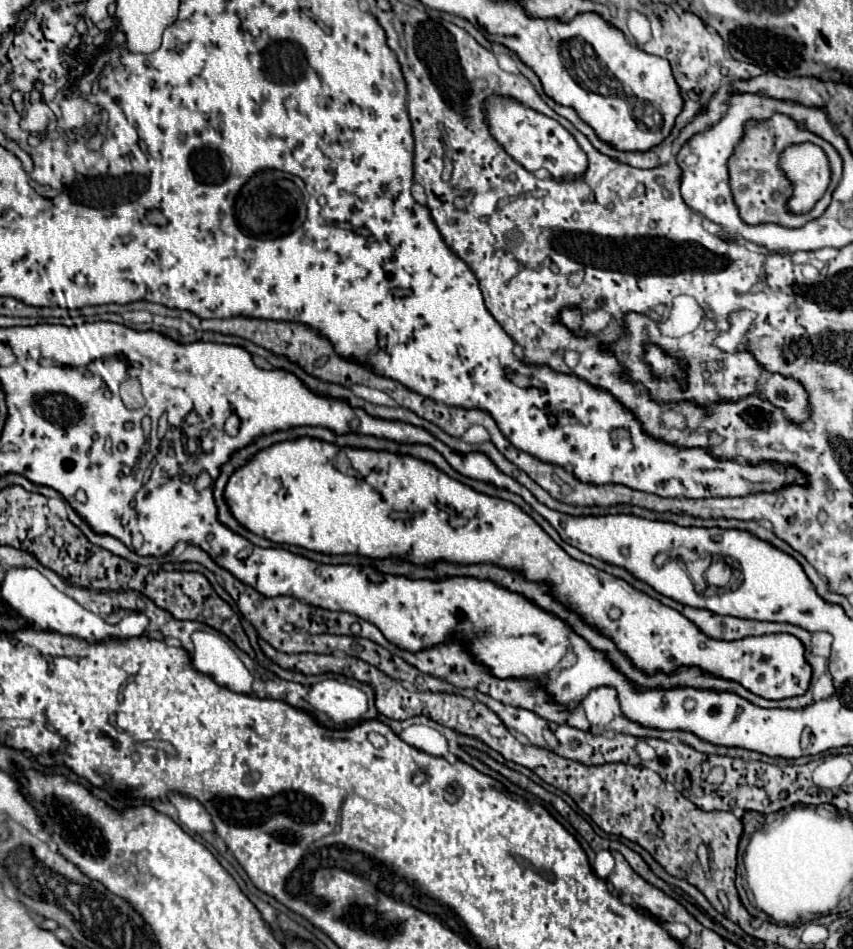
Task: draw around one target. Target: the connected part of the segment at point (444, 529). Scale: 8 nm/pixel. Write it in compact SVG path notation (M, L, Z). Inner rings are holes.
M309 436L271 444L255 454L247 462L247 468L237 468L229 476L223 490L229 512L253 534L277 544L295 544L325 554L399 556L415 564L433 564L435 560L459 564L489 562L519 570L527 580L547 580L553 584L551 592L557 600L577 610L619 646L623 644L625 652L633 652L635 656L629 656L629 660L645 672L671 672L681 664L697 664L711 674L743 684L767 700L793 698L809 690L813 668L797 636L765 634L735 642L711 640L677 610L663 606L613 574L573 560L517 504L481 494L449 478L431 462L387 450L342 448L359 473L358 477L343 476L331 466L339 450L331 442ZM403 470L405 478L397 486L381 486L381 482L391 482L391 476L403 476ZM445 508L459 510L467 522L451 528ZM611 608L619 608L621 618L611 620Z

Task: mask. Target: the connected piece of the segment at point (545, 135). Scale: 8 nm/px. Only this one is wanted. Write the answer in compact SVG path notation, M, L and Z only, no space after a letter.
M493 96L493 102L485 106L487 112L487 124L495 140L505 148L505 152L519 162L525 170L537 172L545 168L551 178L563 182L563 180L577 180L585 176L585 170L589 166L587 154L579 148L575 138L555 120L547 118L545 114L539 114L515 100Z

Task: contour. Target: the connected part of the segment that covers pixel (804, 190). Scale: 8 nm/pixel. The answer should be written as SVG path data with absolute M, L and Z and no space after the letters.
M815 144L789 146L781 154L781 168L793 182L793 194L787 202L795 214L807 212L821 198L829 184L829 164L823 150Z

